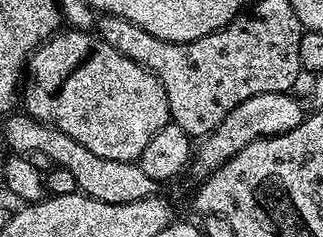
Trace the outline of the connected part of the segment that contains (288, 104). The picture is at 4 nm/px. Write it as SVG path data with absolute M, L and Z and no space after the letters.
M288 91L279 93L255 93L255 97L247 97L247 101L239 101L223 121L210 135L204 136L195 147L195 167L201 177L208 177L219 170L225 162L239 149L251 145L251 141L269 139L272 135L282 135L295 129L307 118L307 111L301 108L301 103L296 99L296 94Z

